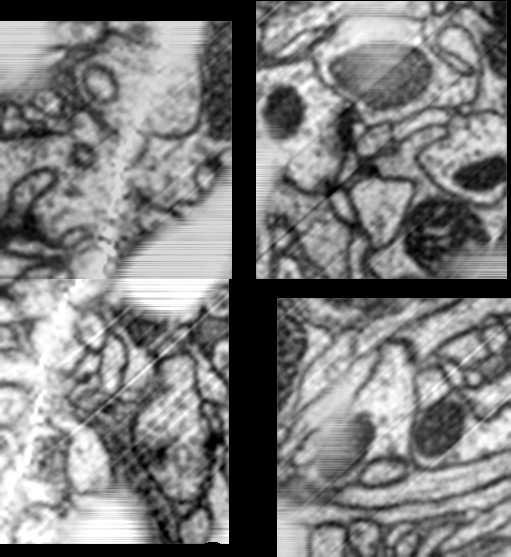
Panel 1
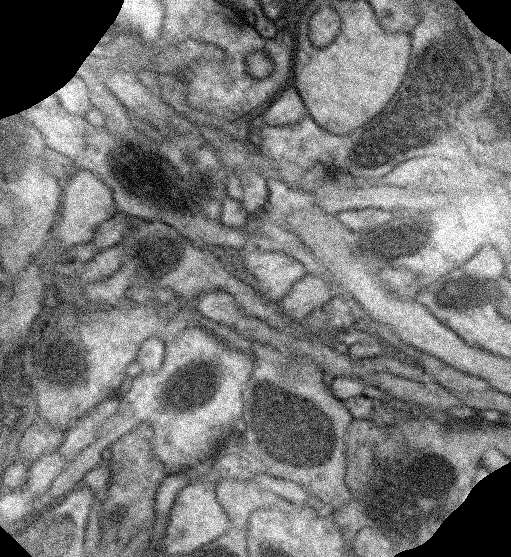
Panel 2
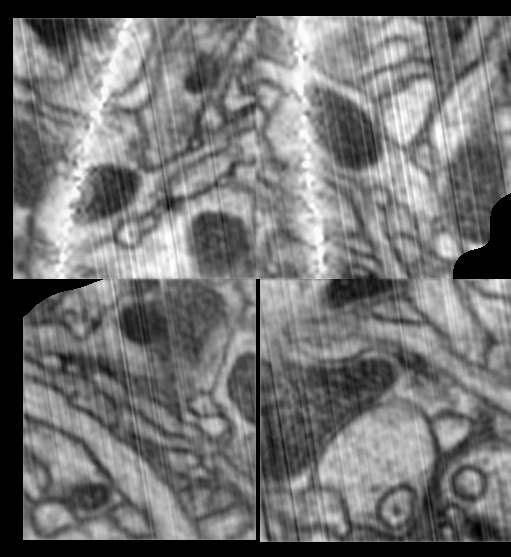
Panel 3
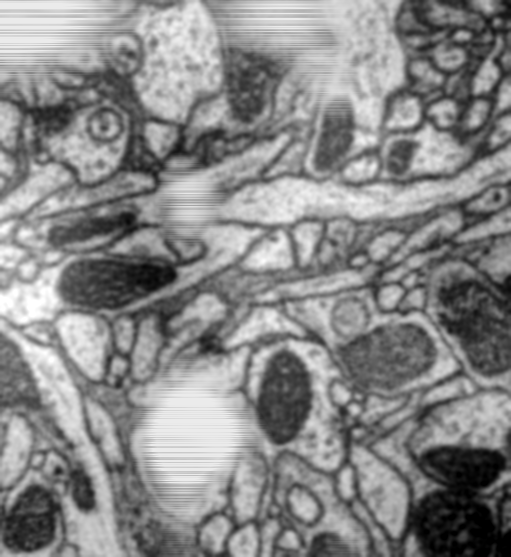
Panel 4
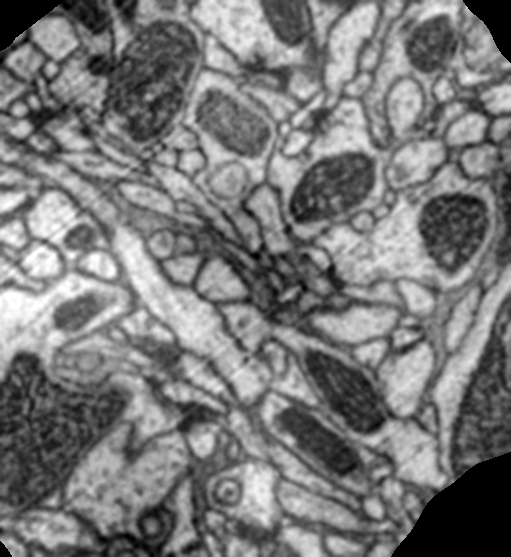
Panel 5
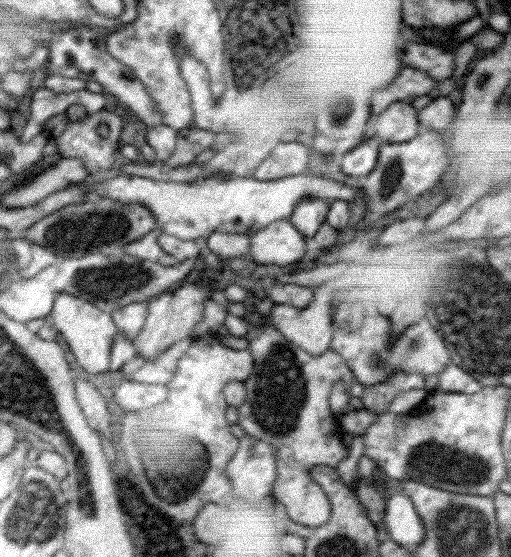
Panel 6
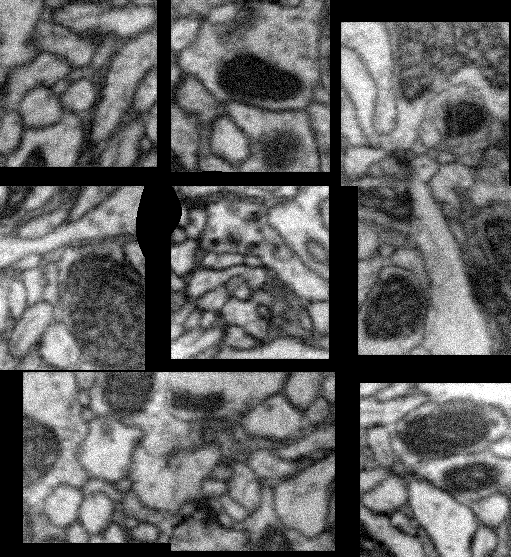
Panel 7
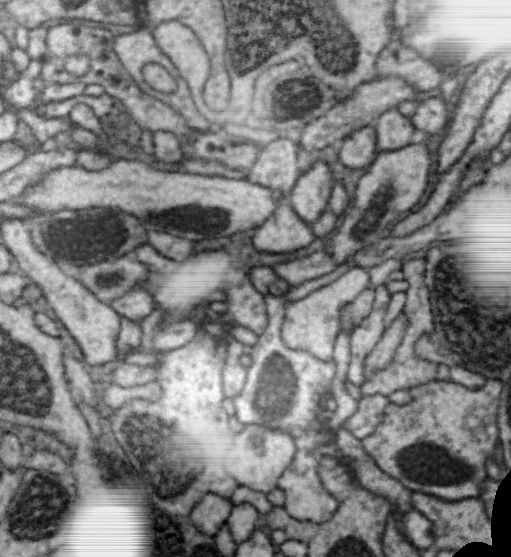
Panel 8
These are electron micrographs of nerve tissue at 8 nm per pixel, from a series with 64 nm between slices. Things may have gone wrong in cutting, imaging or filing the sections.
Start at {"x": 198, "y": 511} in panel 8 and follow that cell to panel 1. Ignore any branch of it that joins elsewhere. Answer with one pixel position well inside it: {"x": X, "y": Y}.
{"x": 195, "y": 529}

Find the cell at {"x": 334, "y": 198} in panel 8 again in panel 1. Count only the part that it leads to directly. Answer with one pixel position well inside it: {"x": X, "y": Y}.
{"x": 365, "y": 535}

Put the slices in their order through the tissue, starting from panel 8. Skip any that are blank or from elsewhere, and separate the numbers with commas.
8, 7, 6, 5, 4, 3, 2, 1

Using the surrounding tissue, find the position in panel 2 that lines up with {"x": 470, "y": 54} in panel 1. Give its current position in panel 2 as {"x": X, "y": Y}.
{"x": 364, "y": 476}

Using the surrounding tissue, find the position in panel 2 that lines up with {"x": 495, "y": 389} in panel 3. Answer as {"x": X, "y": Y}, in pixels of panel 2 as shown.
{"x": 251, "y": 160}

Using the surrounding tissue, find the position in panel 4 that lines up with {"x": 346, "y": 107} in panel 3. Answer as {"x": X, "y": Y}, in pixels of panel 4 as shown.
{"x": 120, "y": 298}

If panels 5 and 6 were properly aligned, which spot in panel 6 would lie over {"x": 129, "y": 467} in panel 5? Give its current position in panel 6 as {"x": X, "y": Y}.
{"x": 183, "y": 63}

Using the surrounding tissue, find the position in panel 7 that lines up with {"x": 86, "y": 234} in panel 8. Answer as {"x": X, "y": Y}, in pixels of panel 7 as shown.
{"x": 445, "y": 431}

